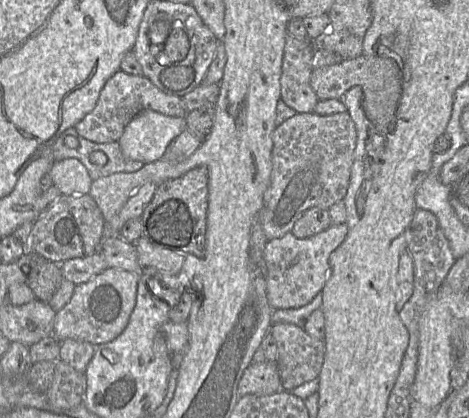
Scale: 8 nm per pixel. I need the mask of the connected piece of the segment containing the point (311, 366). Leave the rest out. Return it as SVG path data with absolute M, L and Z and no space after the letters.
M275 323L270 327L277 343L276 365L282 388L291 391L319 377L325 356L323 340L310 336L302 327Z

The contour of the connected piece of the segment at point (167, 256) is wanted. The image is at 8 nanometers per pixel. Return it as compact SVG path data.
M141 236L133 245L142 268L150 267L171 275L181 273L184 263L184 257L181 254L155 246L144 236Z

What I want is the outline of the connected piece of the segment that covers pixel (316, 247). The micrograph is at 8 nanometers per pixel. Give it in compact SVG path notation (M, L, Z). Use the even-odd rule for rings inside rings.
M332 224L326 230L300 239L292 233L271 239L264 249L267 266L267 299L272 310L299 308L321 293L330 273L330 256L346 239L348 226Z

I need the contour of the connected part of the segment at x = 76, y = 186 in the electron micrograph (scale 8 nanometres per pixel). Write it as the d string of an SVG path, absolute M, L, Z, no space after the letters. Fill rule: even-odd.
M75 158L55 161L48 175L64 195L89 194L93 181L86 167Z

